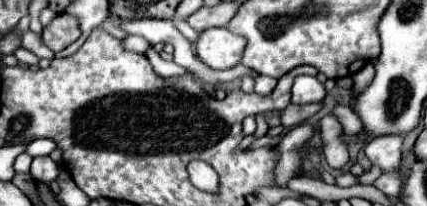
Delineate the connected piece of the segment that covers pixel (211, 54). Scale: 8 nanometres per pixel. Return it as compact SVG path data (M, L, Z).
M209 28L201 32L197 40L197 54L199 58L213 70L229 70L241 62L241 54L245 52L245 38L229 32L227 28Z

